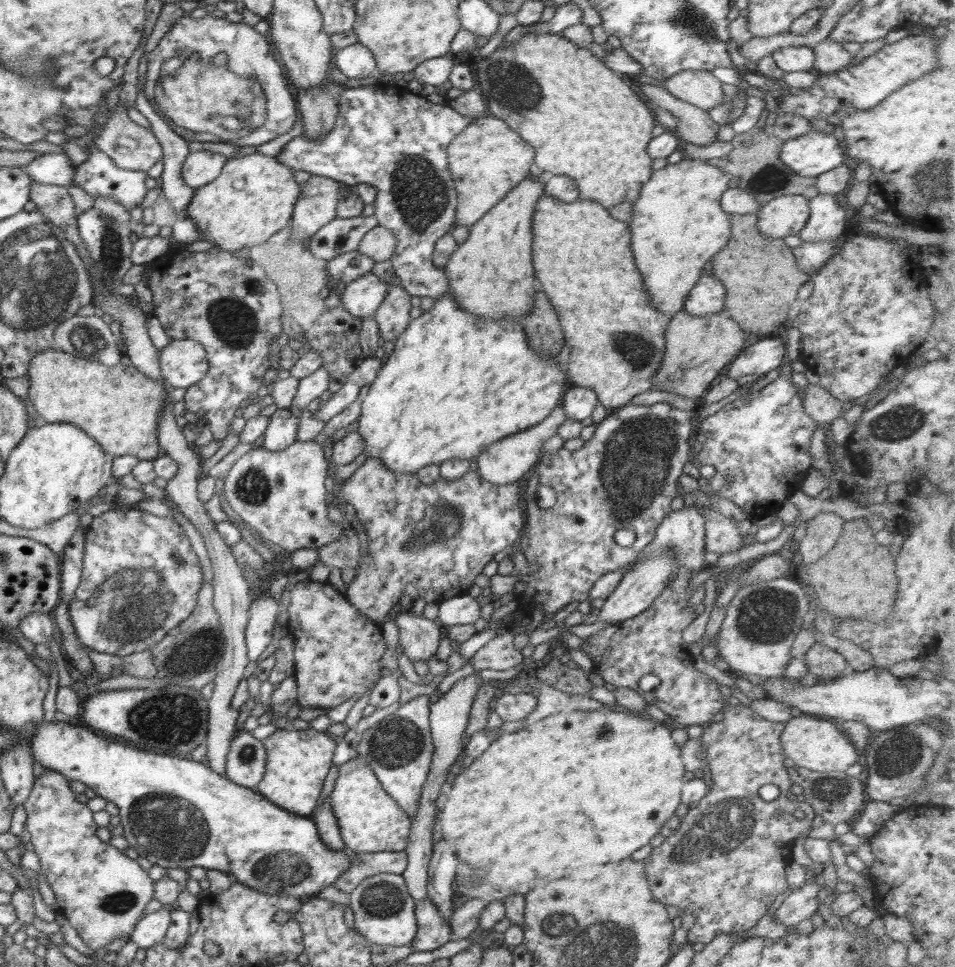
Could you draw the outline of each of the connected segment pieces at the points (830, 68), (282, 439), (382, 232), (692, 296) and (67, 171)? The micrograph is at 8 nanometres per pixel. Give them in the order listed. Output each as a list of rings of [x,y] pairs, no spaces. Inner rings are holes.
[[[824,40],[813,46],[814,71],[819,74],[833,73],[854,63],[853,55],[839,42]]]
[[[290,408],[277,409],[264,431],[263,447],[266,450],[284,450],[296,440],[300,418],[294,417]]]
[[[376,226],[369,230],[358,245],[358,252],[372,258],[376,263],[390,261],[396,250],[397,238],[391,230]]]
[[[702,274],[696,286],[690,289],[683,304],[683,310],[694,316],[710,316],[723,310],[726,288],[714,278]]]
[[[44,154],[24,166],[38,184],[67,187],[74,179],[75,166],[66,154]]]

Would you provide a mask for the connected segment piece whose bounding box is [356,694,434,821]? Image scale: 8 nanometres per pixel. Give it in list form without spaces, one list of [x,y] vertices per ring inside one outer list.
[[[417,694],[400,705],[393,714],[386,716],[373,729],[363,733],[360,747],[356,750],[374,771],[382,788],[409,815],[412,821],[418,810],[422,787],[430,772],[434,753],[429,725],[429,696]]]

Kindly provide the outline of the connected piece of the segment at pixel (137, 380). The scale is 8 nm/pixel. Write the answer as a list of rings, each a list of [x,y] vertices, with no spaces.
[[[55,347],[44,349],[42,352],[36,353],[35,357],[29,362],[29,367],[27,370],[27,376],[30,381],[30,385],[28,388],[28,399],[34,410],[38,412],[40,416],[40,422],[64,422],[70,423],[78,428],[81,428],[85,431],[86,434],[89,434],[96,442],[99,442],[99,445],[102,447],[102,450],[112,454],[114,457],[116,456],[124,456],[126,454],[138,457],[139,460],[154,460],[156,457],[162,455],[162,450],[160,450],[158,444],[158,435],[157,435],[157,424],[159,423],[159,418],[164,406],[169,403],[168,394],[172,390],[170,386],[167,386],[167,383],[157,382],[157,380],[152,380],[148,378],[145,374],[142,374],[139,370],[136,370],[135,366],[122,365],[120,362],[114,366],[105,366],[102,363],[98,363],[96,361],[91,361],[91,357],[88,356],[80,356],[78,354],[74,355],[72,353],[64,352],[62,350],[58,350]]]

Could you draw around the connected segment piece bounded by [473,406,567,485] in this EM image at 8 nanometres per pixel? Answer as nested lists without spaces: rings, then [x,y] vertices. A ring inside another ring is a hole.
[[[556,406],[554,410],[536,426],[511,434],[493,442],[488,448],[481,453],[473,465],[476,466],[480,476],[492,482],[498,484],[510,484],[514,481],[519,481],[522,477],[534,466],[543,452],[542,444],[548,440],[551,436],[557,433],[558,427],[567,419],[566,413],[563,408]]]

